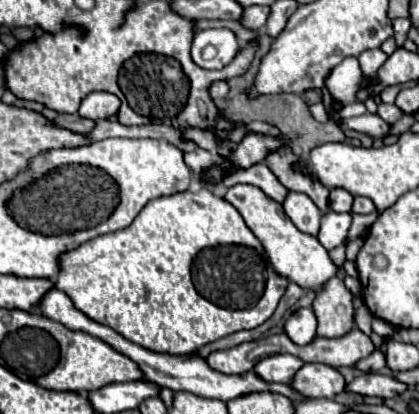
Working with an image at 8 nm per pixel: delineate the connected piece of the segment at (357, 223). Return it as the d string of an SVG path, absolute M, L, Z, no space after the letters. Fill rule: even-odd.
M374 212L374 214L366 214L366 216L360 216L360 214L352 214L352 226L350 226L350 232L348 232L348 240L354 240L354 238L358 238L358 236L362 236L366 230L368 230L368 226L372 226L374 224L374 220L378 218L378 214Z

